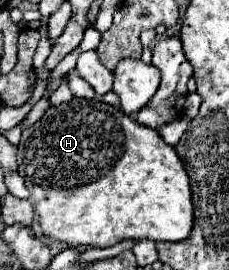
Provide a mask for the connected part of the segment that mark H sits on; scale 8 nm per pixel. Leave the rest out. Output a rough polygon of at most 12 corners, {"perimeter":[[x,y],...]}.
{"perimeter":[[98,97],[22,129],[18,175],[68,247],[180,241],[188,175]]}

